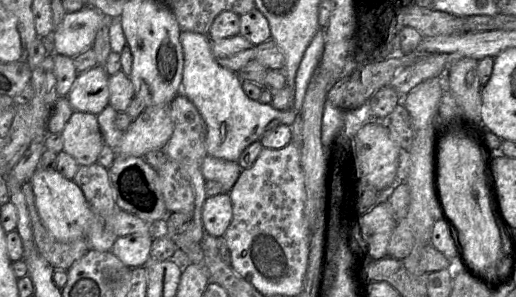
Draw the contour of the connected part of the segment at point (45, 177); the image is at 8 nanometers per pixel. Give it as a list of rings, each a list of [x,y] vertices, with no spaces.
[[[37,168],[29,179],[36,210],[48,232],[60,242],[71,242],[86,238],[86,232],[94,213],[80,187],[72,180],[62,176],[56,169]]]

